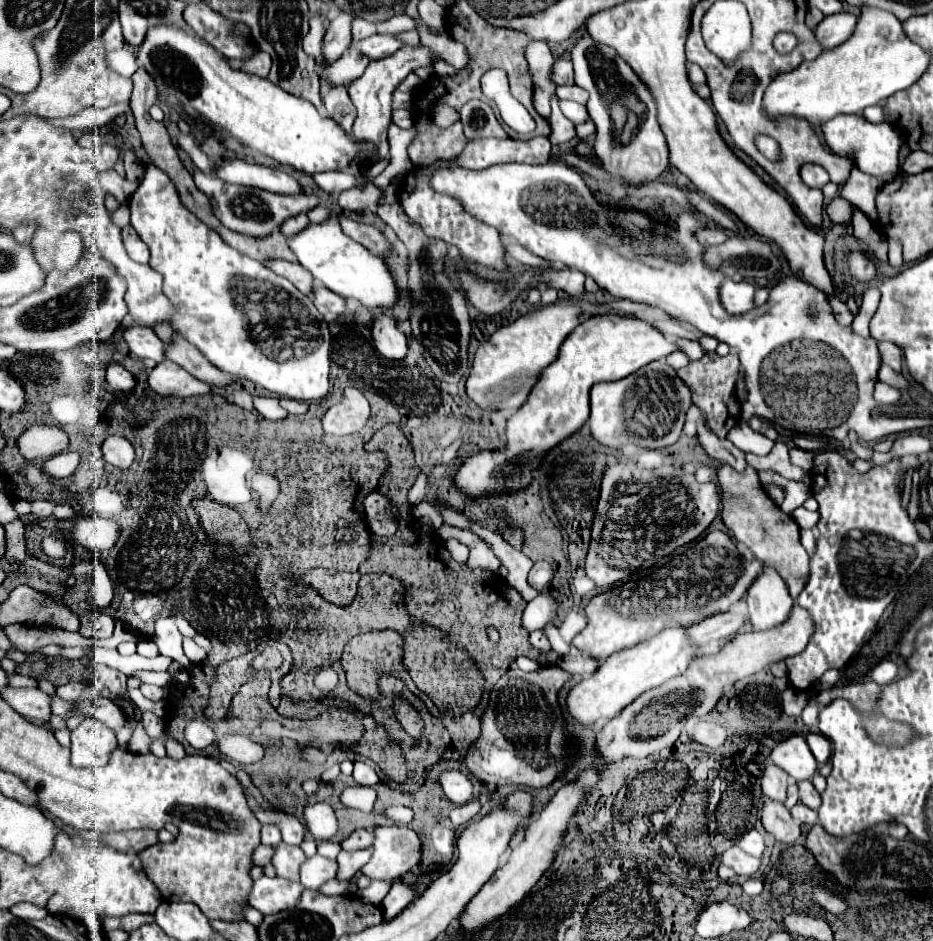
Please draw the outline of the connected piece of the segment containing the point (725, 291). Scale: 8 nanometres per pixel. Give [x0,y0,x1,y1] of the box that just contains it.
[720,278,756,314]

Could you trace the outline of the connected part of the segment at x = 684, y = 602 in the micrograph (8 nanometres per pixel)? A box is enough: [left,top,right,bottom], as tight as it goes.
[572,530,762,660]

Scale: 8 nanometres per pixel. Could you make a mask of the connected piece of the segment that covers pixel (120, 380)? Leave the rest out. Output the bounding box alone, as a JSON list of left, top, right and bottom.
[105,362,135,392]

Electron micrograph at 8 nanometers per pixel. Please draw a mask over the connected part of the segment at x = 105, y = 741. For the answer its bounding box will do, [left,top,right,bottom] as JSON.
[72,718,116,768]

